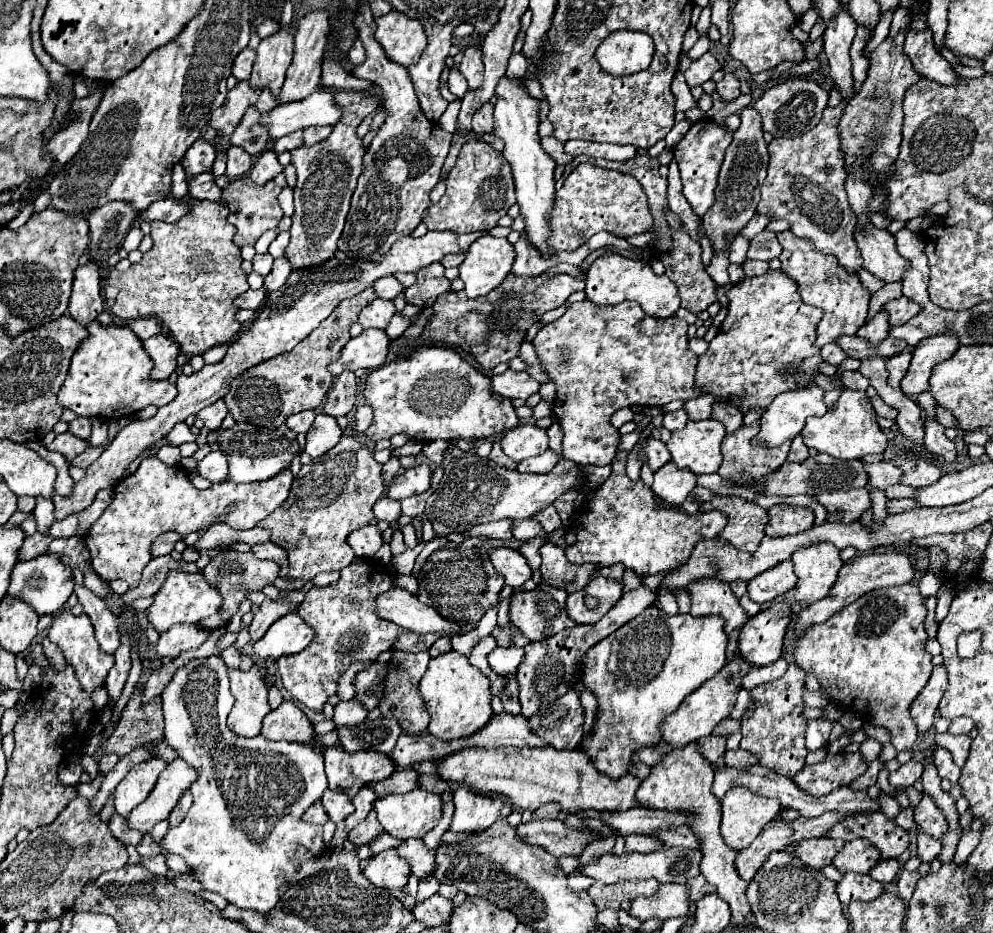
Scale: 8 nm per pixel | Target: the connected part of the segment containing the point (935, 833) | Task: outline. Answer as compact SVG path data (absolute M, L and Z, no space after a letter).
M922 793L922 801L916 807L914 821L934 839L942 839L942 835L948 831L948 823L944 819L944 813L936 807L936 803L926 793Z

